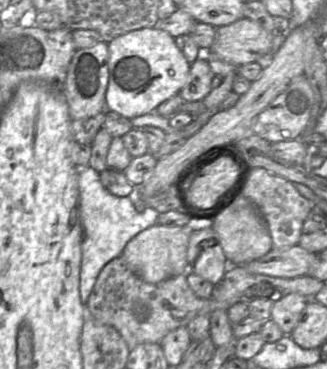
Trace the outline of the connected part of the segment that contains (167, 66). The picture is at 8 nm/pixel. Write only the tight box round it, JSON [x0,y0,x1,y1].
[106,28,191,119]

